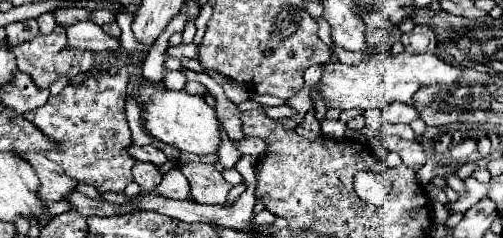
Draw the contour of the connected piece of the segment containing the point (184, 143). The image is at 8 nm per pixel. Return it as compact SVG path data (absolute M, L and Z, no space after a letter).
M142 82L136 86L134 96L142 104L142 122L144 130L152 134L152 138L176 146L182 152L192 152L198 156L206 156L218 150L222 140L222 128L216 118L216 110L206 104L202 96L190 96L186 92L174 92L160 84Z

